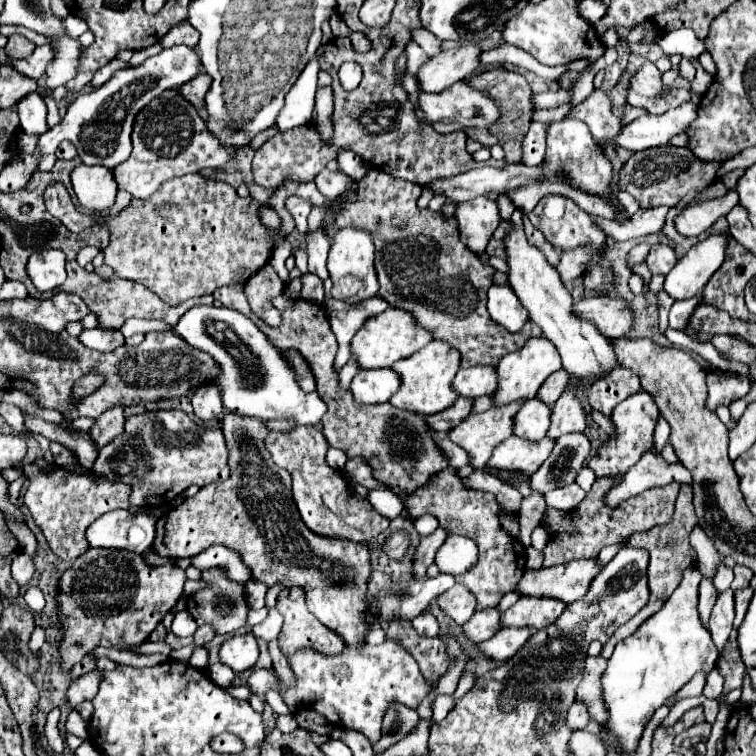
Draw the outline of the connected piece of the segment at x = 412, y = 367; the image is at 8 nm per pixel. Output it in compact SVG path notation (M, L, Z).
M430 342L410 358L394 362L390 368L400 376L400 388L390 398L390 404L394 404L396 408L428 416L450 408L450 404L454 404L454 398L458 398L450 388L450 380L454 380L460 368L460 360L458 352L454 352L454 348L450 348L448 344Z

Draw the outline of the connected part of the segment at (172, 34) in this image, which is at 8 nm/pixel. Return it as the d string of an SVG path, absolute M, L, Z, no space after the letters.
M184 20L182 24L176 24L174 28L170 28L170 32L164 35L160 44L162 44L162 48L172 48L176 44L196 46L198 44L198 32L194 30L194 26L190 26L188 20Z

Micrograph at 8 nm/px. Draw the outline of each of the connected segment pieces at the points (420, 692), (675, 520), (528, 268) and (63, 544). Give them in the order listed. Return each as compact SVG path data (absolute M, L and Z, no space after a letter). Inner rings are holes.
M386 640L378 646L364 644L358 648L346 648L342 656L298 652L298 656L288 660L296 672L296 686L282 692L286 704L294 710L316 708L316 712L326 716L330 724L362 732L372 744L376 744L382 736L382 718L390 702L418 708L418 704L432 690L432 686L420 674L416 660L400 642Z
M682 484L678 498L676 498L676 508L674 508L674 516L668 524L662 524L662 526L654 526L650 532L638 532L633 534L624 542L624 546L634 546L634 548L644 548L650 552L650 564L648 564L648 586L650 586L650 602L630 620L626 622L622 628L618 628L612 638L604 644L604 650L602 650L602 656L610 658L612 652L614 652L614 646L628 638L646 618L650 618L654 612L658 612L662 608L662 604L670 598L670 594L678 588L680 580L682 580L682 572L694 564L696 560L696 552L694 548L690 546L690 532L692 528L698 524L696 520L696 514L694 514L694 504L692 504L692 488L688 484Z
M514 210L510 222L512 232L508 232L508 236L504 238L508 286L514 290L522 306L530 312L530 320L536 322L542 328L542 334L558 348L564 370L576 376L600 376L602 372L612 372L614 368L618 368L620 364L610 340L606 340L598 332L598 328L594 328L594 324L586 324L586 320L578 320L572 314L572 296L560 282L558 272L546 262L544 254L526 240L522 212Z
M26 464L22 468L22 474L30 480L30 486L24 494L24 502L36 522L36 526L42 530L48 546L52 552L62 560L76 560L82 552L88 550L86 544L86 528L102 514L118 508L128 508L128 496L130 486L126 484L110 484L106 478L98 478L92 482L88 476L80 472L68 472L68 470L52 470L42 472L38 464Z

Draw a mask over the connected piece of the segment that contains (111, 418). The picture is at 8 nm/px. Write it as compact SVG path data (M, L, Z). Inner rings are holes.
M124 408L106 410L94 422L94 426L88 430L88 434L90 434L92 442L96 444L96 448L102 448L102 446L110 444L122 432L124 432Z

